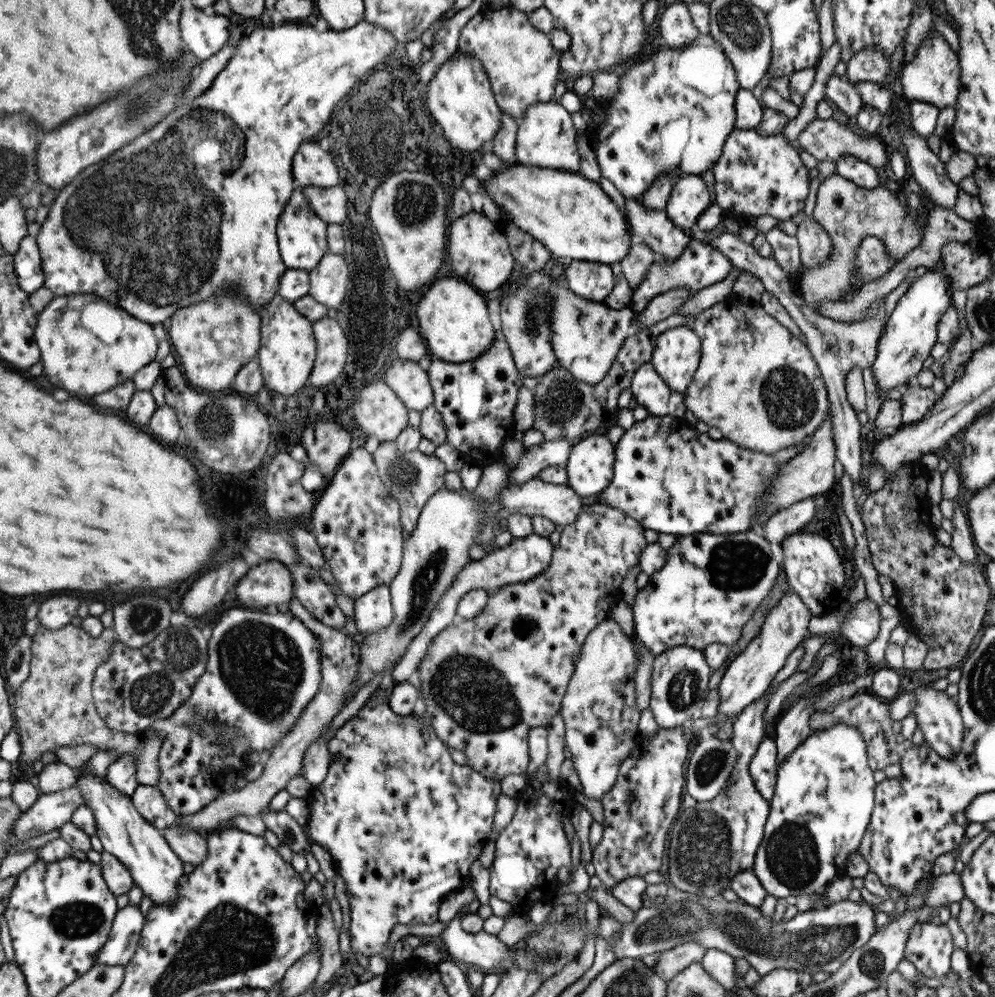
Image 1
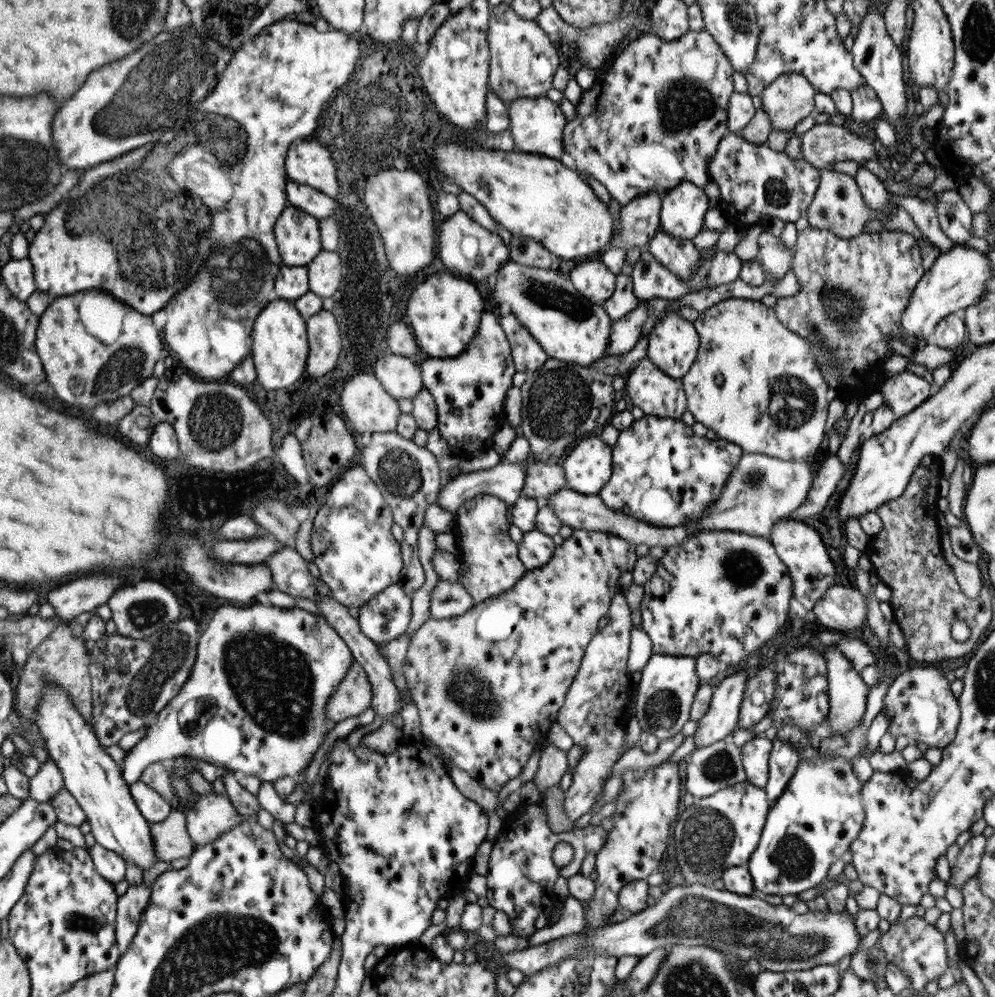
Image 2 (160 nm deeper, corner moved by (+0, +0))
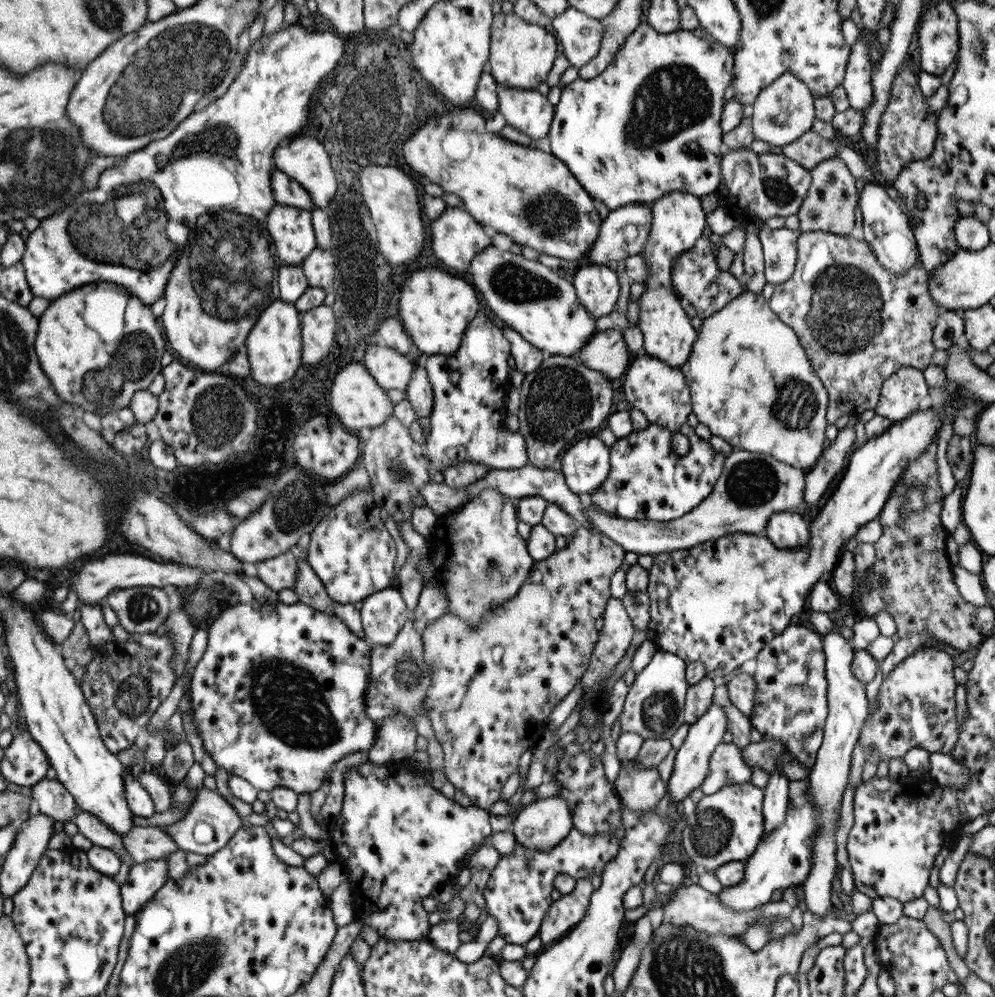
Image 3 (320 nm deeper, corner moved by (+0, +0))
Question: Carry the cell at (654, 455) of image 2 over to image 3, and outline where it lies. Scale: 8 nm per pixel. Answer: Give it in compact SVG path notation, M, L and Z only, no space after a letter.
M648 424L639 432L631 432L622 437L616 437L609 447L609 472L599 488L589 493L590 504L605 514L613 514L625 520L652 520L667 522L693 510L713 488L722 471L724 454L717 452L706 440L693 432L693 427L684 424L680 428L686 436L688 448L685 454L673 452L670 432L660 424Z

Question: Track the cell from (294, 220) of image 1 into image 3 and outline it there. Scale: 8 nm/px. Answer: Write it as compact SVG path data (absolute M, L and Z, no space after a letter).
M275 203L268 210L265 228L270 234L272 251L278 264L285 266L300 265L316 247L310 212L303 207L299 208Z

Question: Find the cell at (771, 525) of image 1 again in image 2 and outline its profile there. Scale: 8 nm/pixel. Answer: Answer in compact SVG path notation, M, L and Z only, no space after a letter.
M826 453L824 460L819 464L819 469L812 474L805 500L788 518L799 519L821 512L825 502L833 494L837 482L841 480L844 468L835 453Z

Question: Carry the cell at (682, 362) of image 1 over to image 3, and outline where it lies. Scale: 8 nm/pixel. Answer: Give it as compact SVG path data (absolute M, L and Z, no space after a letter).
M685 192L665 194L661 199L655 199L650 204L650 209L650 231L640 252L649 266L642 282L645 289L636 301L639 316L636 326L642 334L641 352L643 354L679 368L692 352L696 332L680 305L681 299L674 293L674 286L670 279L671 263L675 261L675 257L696 247L701 241L706 225L706 214L701 209L699 199Z

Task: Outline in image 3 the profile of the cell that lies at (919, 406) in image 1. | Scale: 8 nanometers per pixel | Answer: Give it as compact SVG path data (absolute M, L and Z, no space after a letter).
M901 367L885 378L874 414L897 422L917 411L919 402L928 395L921 373L917 368Z

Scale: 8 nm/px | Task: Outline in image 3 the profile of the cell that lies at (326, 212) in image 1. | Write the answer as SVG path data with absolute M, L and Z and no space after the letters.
M275 168L270 173L271 192L277 204L299 208L303 207L309 212L315 209L305 189L301 188L295 180L289 179L284 172L278 171Z

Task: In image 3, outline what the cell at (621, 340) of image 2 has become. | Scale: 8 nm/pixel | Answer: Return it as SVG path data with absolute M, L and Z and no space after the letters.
M609 328L594 332L573 357L587 368L613 379L623 374L635 354L636 352L625 348L620 332Z

